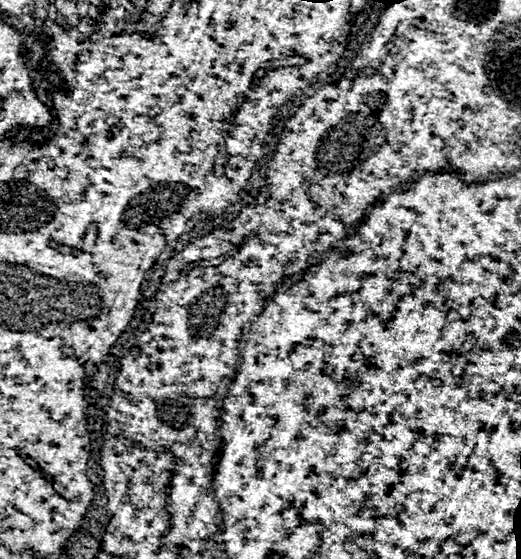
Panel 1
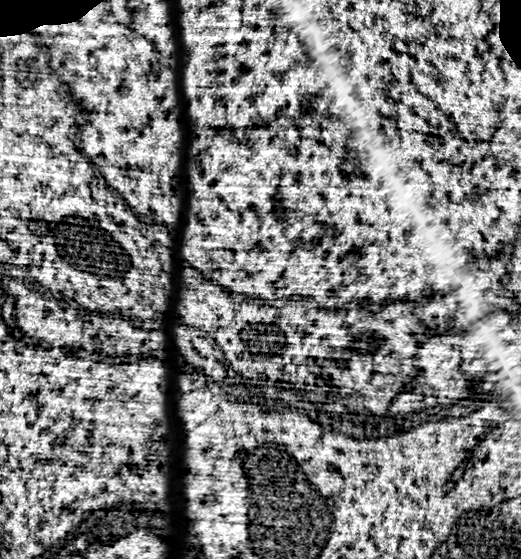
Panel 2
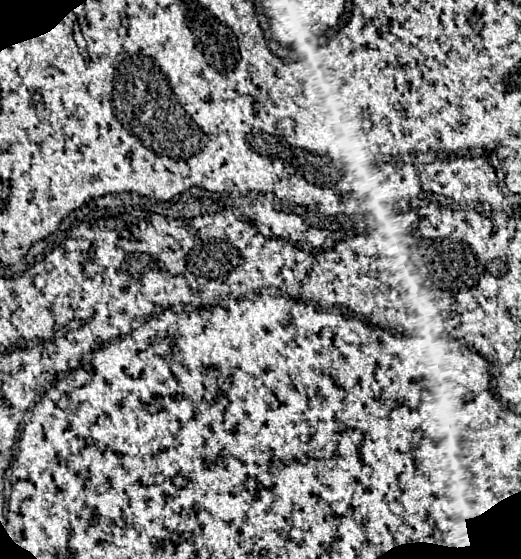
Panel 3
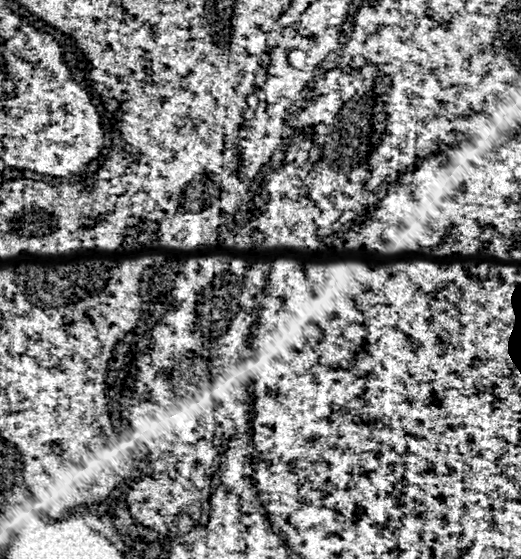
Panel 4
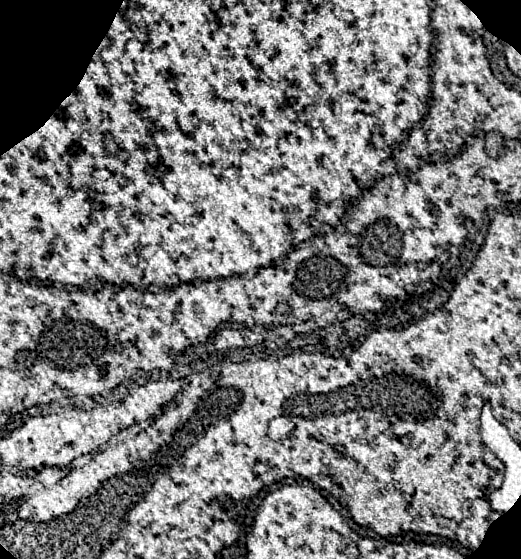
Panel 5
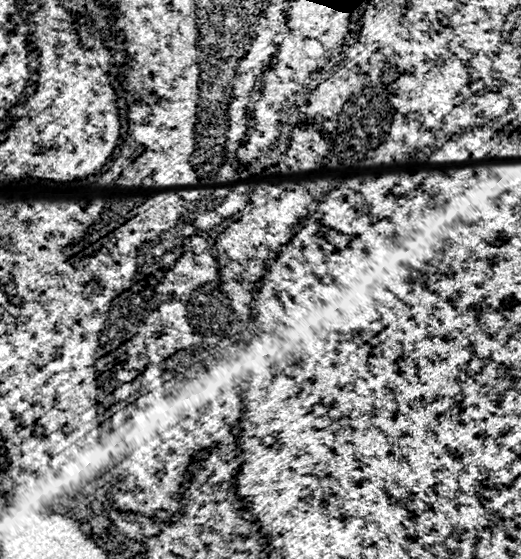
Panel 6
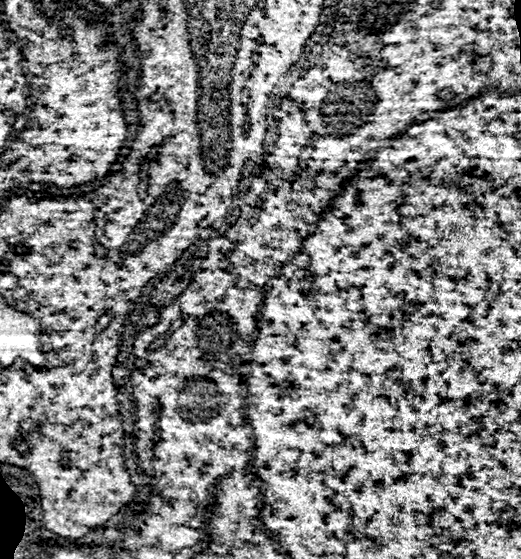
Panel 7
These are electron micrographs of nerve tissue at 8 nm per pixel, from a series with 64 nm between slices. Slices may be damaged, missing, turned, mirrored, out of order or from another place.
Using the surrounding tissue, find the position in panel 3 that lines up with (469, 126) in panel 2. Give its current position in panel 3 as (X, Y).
(92, 527)

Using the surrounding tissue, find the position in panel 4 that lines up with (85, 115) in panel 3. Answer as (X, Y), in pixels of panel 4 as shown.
(33, 338)

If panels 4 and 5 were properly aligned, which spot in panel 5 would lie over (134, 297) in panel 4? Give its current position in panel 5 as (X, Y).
(370, 339)

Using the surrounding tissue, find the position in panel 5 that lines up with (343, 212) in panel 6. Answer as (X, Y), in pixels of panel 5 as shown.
(154, 266)

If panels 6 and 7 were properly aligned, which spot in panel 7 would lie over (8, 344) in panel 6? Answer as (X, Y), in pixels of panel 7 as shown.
(32, 386)

